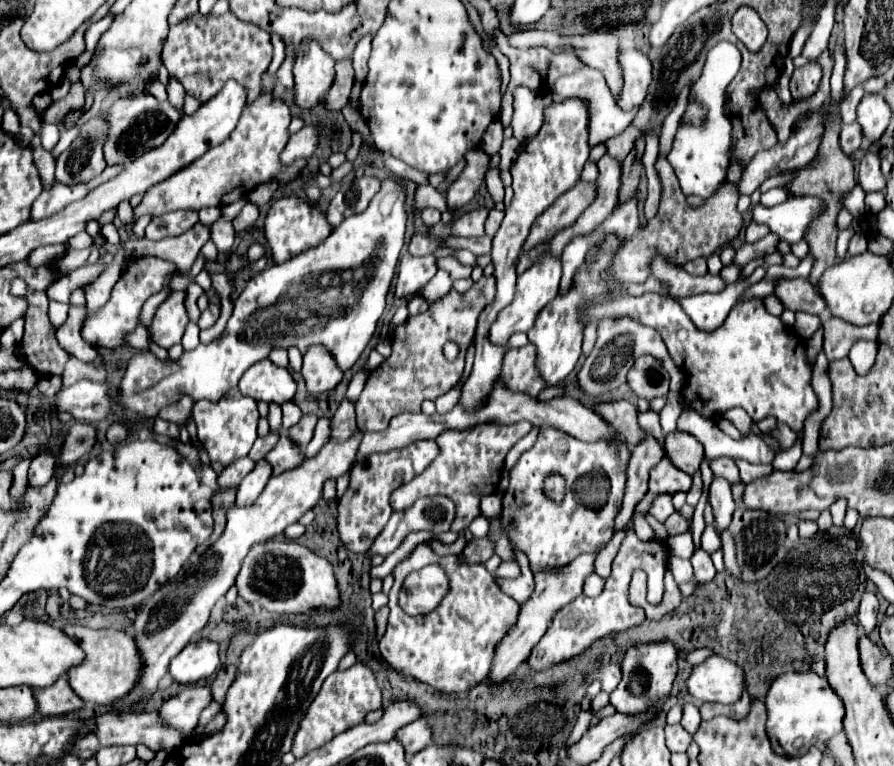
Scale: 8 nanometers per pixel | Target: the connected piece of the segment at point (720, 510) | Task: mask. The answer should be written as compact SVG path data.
M724 479L712 481L712 485L710 485L710 505L712 505L716 529L718 529L718 533L722 533L730 525L732 513L736 509L728 481L724 481Z

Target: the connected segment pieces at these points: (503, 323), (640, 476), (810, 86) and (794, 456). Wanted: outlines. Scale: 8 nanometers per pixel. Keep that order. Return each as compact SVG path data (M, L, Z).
M542 255L528 271L524 271L518 281L516 281L516 297L512 299L512 303L508 307L504 307L496 321L492 323L488 335L490 335L490 341L494 345L500 345L500 347L508 347L508 339L512 333L518 333L518 331L528 331L532 329L532 323L536 321L538 313L544 309L544 305L548 305L548 301L552 301L552 297L558 295L558 283L560 283L560 259L554 257L554 255Z
M646 433L646 441L636 445L630 451L630 461L626 467L626 491L624 491L624 501L620 507L620 513L616 515L616 531L624 529L628 521L632 519L632 509L636 509L636 501L648 493L648 473L656 461L664 457L662 447L656 443L652 435Z
M818 63L796 68L790 79L789 88L793 100L812 96L818 89L823 76L823 70Z
M802 431L798 433L798 439L796 443L792 445L792 449L786 449L784 453L780 453L774 461L772 461L772 467L774 470L791 471L796 467L798 459L802 457Z

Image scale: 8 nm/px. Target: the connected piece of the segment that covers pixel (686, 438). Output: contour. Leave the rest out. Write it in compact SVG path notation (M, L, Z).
M676 431L666 435L666 455L678 469L694 475L704 459L704 447L690 433Z

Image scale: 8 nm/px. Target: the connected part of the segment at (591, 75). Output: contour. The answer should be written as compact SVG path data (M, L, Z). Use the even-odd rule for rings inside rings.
M584 67L572 75L564 75L560 77L556 83L554 83L554 93L552 93L554 101L566 101L566 99L582 99L584 103L588 103L588 113L590 113L590 123L588 123L588 145L594 147L594 145L600 145L604 143L606 139L622 133L626 127L628 127L633 121L638 107L632 109L629 112L624 112L616 103L614 103L614 97L610 95L610 89L604 81L604 75L592 67Z

